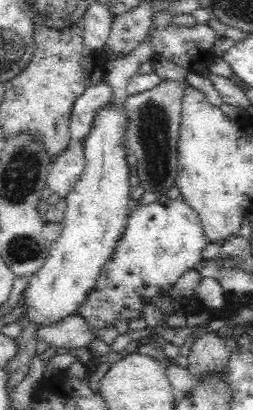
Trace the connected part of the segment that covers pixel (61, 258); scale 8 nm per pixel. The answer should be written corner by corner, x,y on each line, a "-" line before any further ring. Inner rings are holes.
108,109
96,115
94,119
94,125
82,145
86,156
86,171
79,176
70,193
63,197
66,207
61,221
62,233
58,239
49,243
42,267
30,276
21,297
24,319
37,328
55,327
56,323
62,323
62,320
77,314
78,309
82,308
89,294
95,289
98,277
102,274
102,267
106,266
113,255
112,250
116,245
116,239
126,227
127,218
131,216
129,209
133,202
128,198
128,191
130,191
128,180
133,170
126,166
124,161
124,137
122,137
122,129
125,136
127,119
124,119
122,111
116,111
116,109

